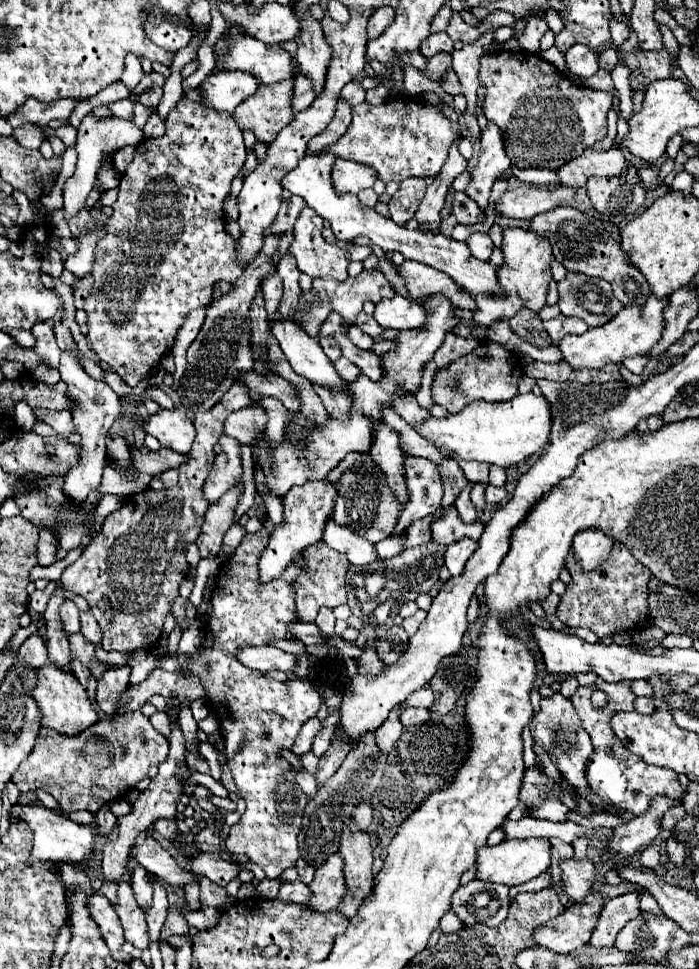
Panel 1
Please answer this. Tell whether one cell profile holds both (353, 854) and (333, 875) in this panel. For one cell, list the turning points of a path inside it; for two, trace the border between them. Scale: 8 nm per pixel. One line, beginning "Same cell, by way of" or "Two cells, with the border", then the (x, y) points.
Two cells, with the border (337, 909), (348, 892), (345, 871), (343, 870), (345, 861), (338, 853)

